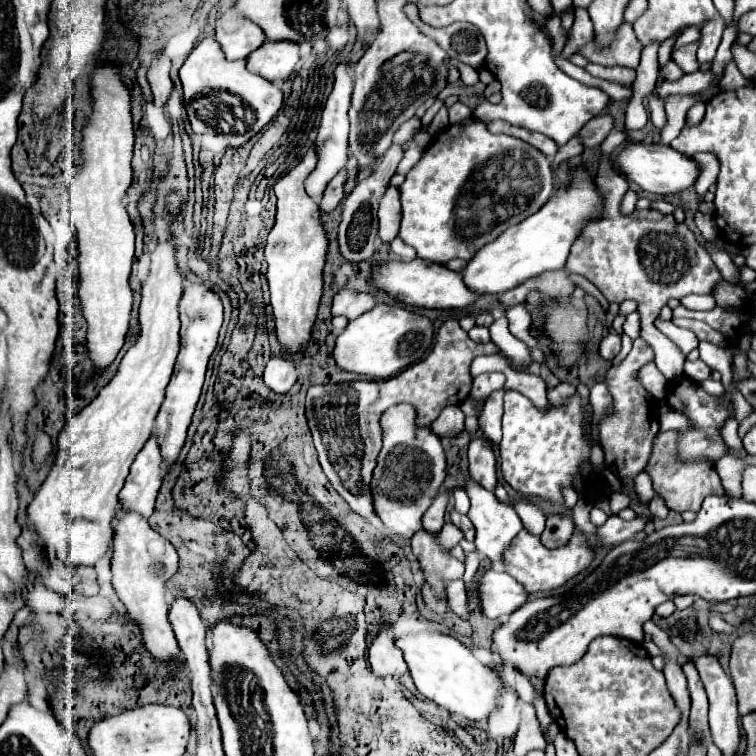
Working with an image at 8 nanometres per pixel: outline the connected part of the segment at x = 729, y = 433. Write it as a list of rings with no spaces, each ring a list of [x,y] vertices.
[[[735,418],[727,420],[723,424],[723,430],[721,430],[721,436],[725,440],[725,444],[735,450],[735,452],[741,452],[743,450],[743,442],[741,442],[741,436],[739,436],[739,424],[735,422]]]

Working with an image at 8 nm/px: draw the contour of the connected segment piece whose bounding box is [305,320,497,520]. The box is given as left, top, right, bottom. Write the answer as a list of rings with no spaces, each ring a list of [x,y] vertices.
[[[445,320],[437,330],[435,348],[431,350],[431,354],[425,360],[405,368],[397,376],[381,382],[357,380],[309,388],[305,414],[309,420],[321,468],[329,478],[331,486],[355,512],[359,512],[359,516],[367,520],[377,520],[371,502],[371,478],[381,450],[381,414],[389,406],[409,402],[419,414],[417,424],[431,424],[445,406],[461,404],[469,396],[469,364],[475,356],[491,352],[497,352],[497,346],[493,342],[477,344],[467,336],[465,330],[461,330],[457,320]]]

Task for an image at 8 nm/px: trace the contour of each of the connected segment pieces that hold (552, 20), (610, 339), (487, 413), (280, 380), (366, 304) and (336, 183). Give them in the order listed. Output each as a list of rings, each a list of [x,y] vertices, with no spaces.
[[[557,14],[547,17],[545,23],[547,23],[547,30],[549,30],[553,37],[551,56],[553,56],[553,58],[559,58],[561,52],[563,52],[563,46],[565,46],[565,42],[567,42],[567,32],[563,30],[561,20],[559,20],[559,15]]]
[[[607,334],[601,342],[599,342],[599,354],[603,356],[603,358],[607,358],[607,360],[613,360],[615,356],[617,356],[617,352],[619,352],[619,348],[621,348],[621,336],[619,334]]]
[[[503,390],[493,392],[483,406],[483,414],[479,418],[479,428],[483,430],[489,442],[501,440],[501,416],[503,416]]]
[[[271,356],[263,374],[265,386],[275,394],[287,394],[295,384],[295,380],[297,380],[297,374],[295,374],[293,362],[283,356]]]
[[[341,290],[335,298],[333,298],[333,306],[331,306],[331,314],[333,316],[345,316],[347,320],[353,320],[357,316],[361,316],[363,312],[371,310],[375,306],[375,296],[371,292],[365,294],[357,294],[353,290]]]
[[[341,170],[331,180],[331,184],[327,184],[325,194],[323,194],[321,202],[319,202],[321,212],[333,212],[339,206],[339,202],[343,200],[343,194],[345,194],[345,182],[347,182],[347,174],[345,174],[345,170]]]

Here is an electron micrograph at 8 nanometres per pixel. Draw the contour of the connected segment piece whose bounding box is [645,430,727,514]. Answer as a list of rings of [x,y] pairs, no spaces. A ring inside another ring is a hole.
[[[663,432],[663,434],[657,434],[655,436],[655,444],[653,444],[653,452],[651,452],[651,460],[645,468],[645,472],[651,476],[651,482],[653,482],[653,488],[659,496],[663,496],[663,500],[667,502],[667,508],[677,512],[677,514],[683,514],[687,510],[691,512],[699,512],[703,500],[707,496],[721,496],[721,494],[727,494],[723,484],[721,484],[721,478],[715,470],[713,464],[709,462],[699,462],[699,464],[681,464],[675,460],[675,440],[677,440],[677,434],[679,432]]]

